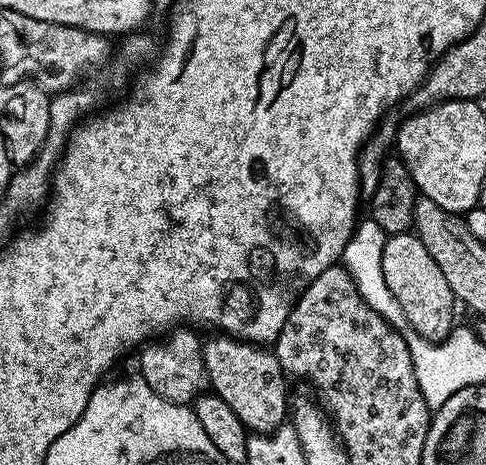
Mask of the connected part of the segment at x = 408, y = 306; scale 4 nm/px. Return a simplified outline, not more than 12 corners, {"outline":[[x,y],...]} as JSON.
{"outline":[[411,231],[377,261],[409,328],[433,342],[457,325],[441,267]]}

